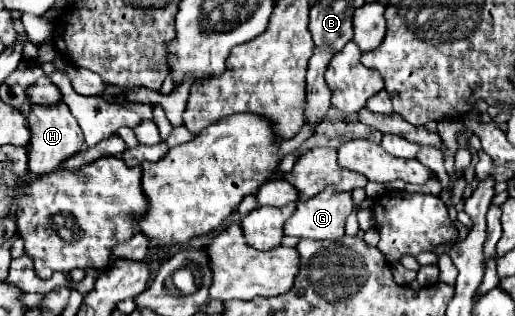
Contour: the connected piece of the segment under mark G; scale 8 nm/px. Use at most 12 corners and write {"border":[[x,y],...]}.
{"border":[[328,186],[298,204],[286,236],[338,240],[354,202]]}

